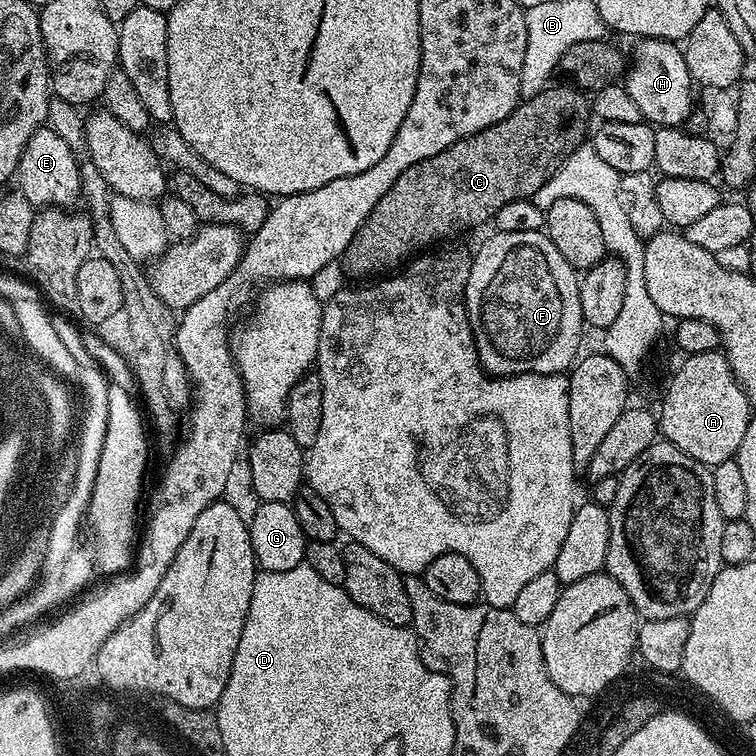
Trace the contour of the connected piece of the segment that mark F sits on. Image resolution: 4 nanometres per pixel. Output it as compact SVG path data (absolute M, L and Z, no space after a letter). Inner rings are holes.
M493 231L492 237L481 246L477 252L474 252L472 256L472 265L470 266L470 278L466 282L466 290L464 291L464 305L468 311L468 317L470 318L470 326L472 327L472 333L476 339L476 353L480 355L480 365L484 368L485 372L489 376L517 376L518 374L564 374L571 369L572 365L576 363L578 359L578 353L580 348L580 331L585 331L586 325L582 318L582 302L580 301L580 276L577 269L570 266L570 262L566 262L566 258L562 258L562 254L558 254L558 246L554 246L554 242L550 242L550 238L544 232L531 232L530 234L506 234L505 232Z

